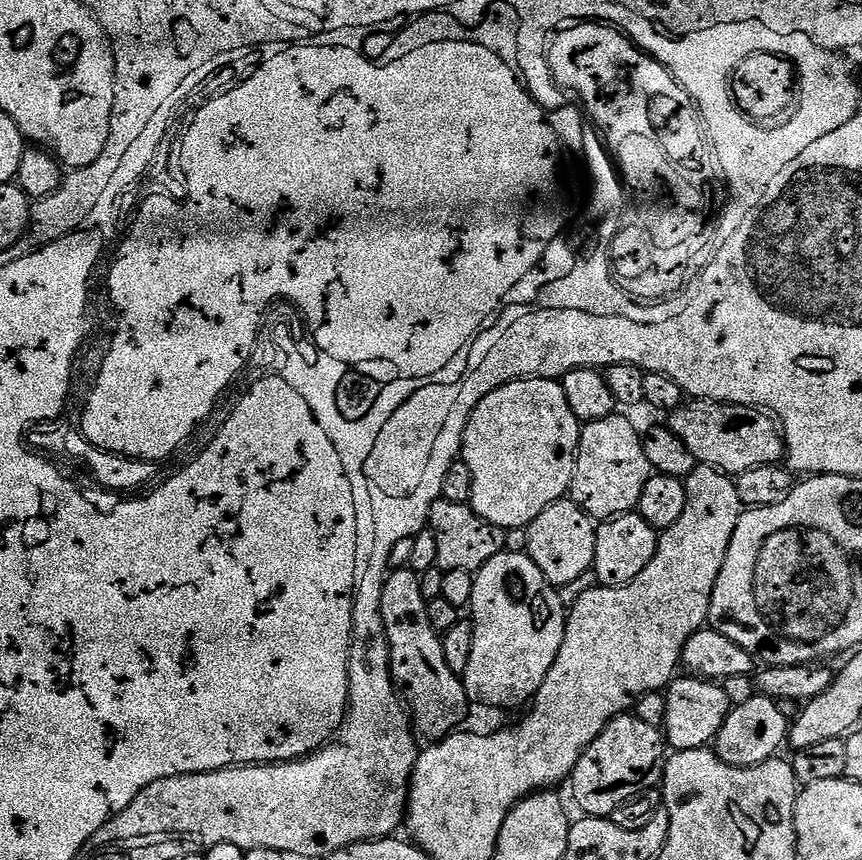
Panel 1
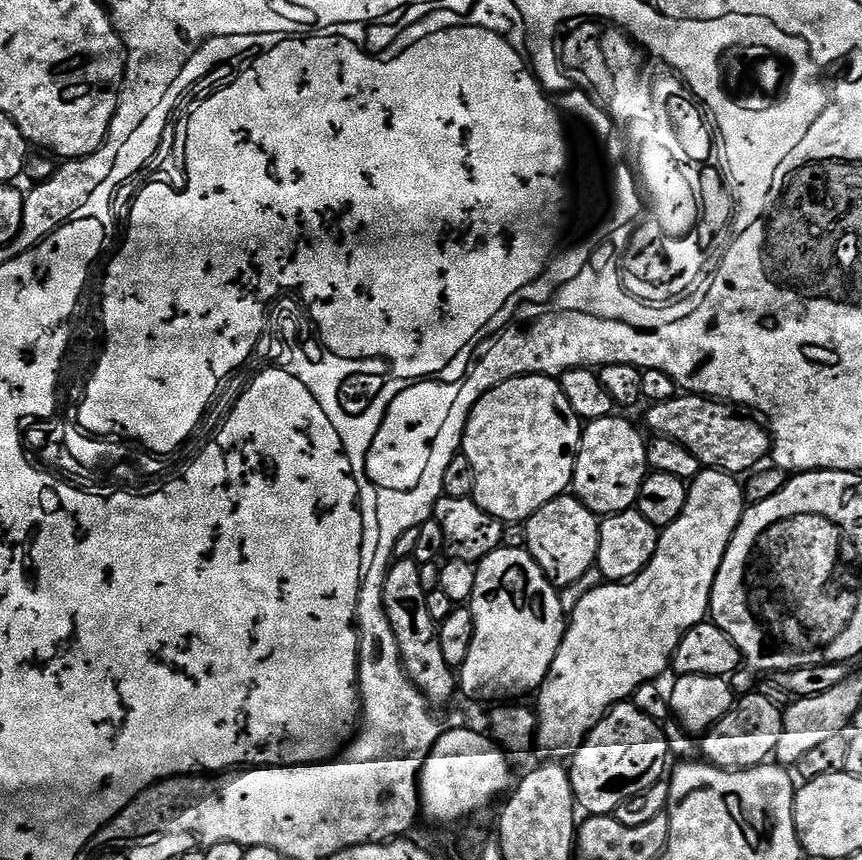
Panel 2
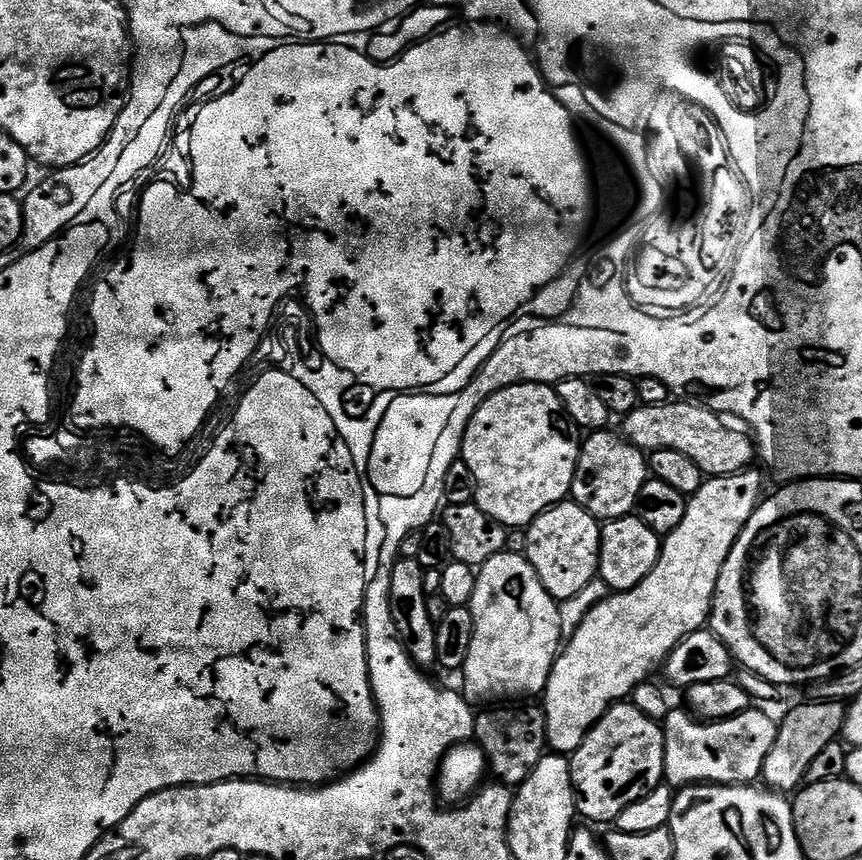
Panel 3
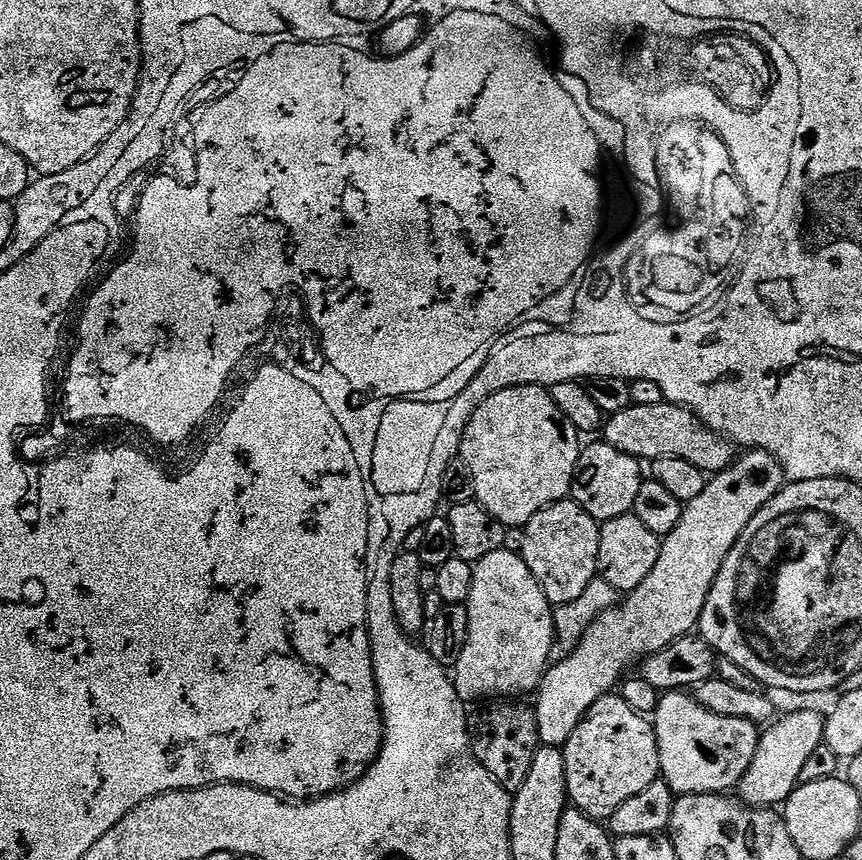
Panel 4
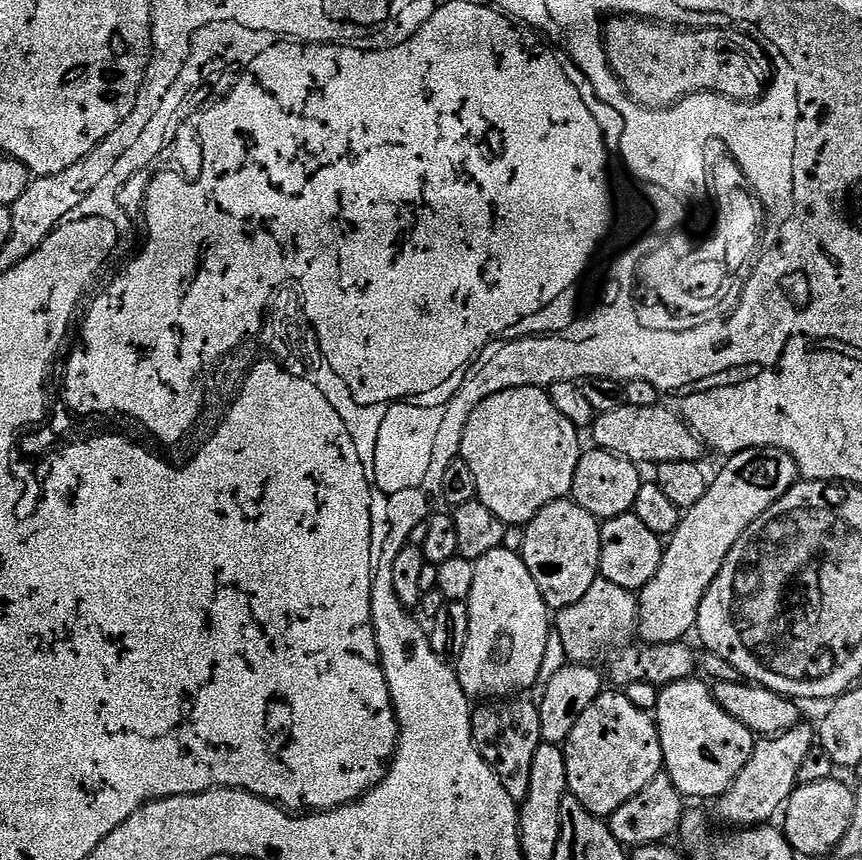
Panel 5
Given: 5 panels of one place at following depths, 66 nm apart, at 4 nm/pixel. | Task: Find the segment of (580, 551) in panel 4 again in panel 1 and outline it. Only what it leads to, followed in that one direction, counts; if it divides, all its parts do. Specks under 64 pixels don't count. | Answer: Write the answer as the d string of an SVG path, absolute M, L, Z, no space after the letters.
M570 498L555 500L527 527L528 557L536 563L538 570L542 570L542 574L553 586L572 583L593 569L597 527L597 521Z

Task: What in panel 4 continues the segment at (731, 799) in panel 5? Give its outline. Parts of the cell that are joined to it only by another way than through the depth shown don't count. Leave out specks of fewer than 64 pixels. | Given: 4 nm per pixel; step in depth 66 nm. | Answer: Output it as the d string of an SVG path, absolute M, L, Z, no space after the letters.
M810 710L781 715L767 729L769 732L765 731L761 735L760 745L754 754L754 762L740 779L739 799L753 808L772 808L787 802L793 790L799 788L802 783L806 762L810 762L810 758L824 743L825 721L821 713Z

